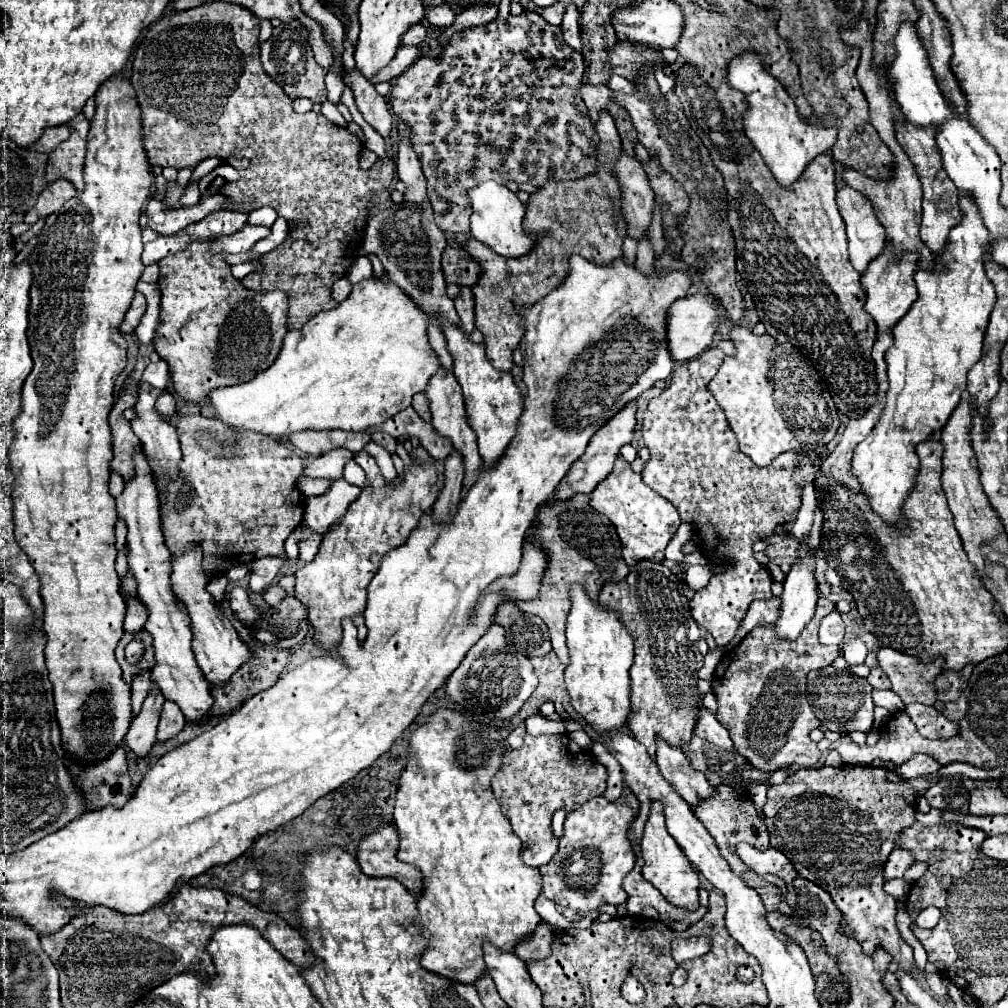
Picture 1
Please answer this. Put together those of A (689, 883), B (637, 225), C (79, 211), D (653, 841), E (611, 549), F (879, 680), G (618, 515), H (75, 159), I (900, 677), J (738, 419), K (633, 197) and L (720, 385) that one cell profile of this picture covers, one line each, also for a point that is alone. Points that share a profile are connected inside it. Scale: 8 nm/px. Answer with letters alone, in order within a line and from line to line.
A D
B K
C
E
F
G
H
I
J L

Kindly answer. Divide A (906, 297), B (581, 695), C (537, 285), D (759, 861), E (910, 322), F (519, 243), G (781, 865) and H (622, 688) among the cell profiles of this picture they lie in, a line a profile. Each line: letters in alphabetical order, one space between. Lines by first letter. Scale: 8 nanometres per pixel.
A
B H
C
D G
E
F

